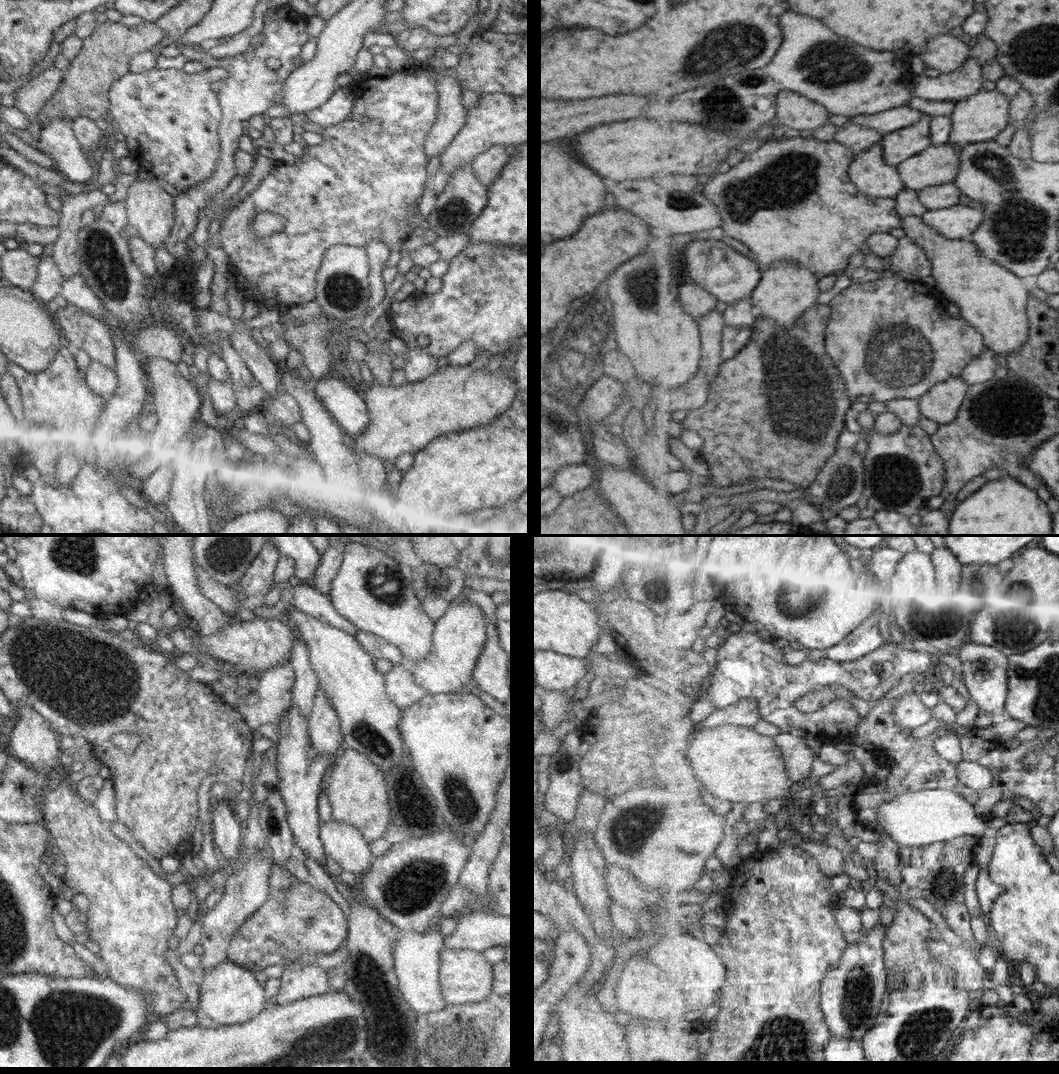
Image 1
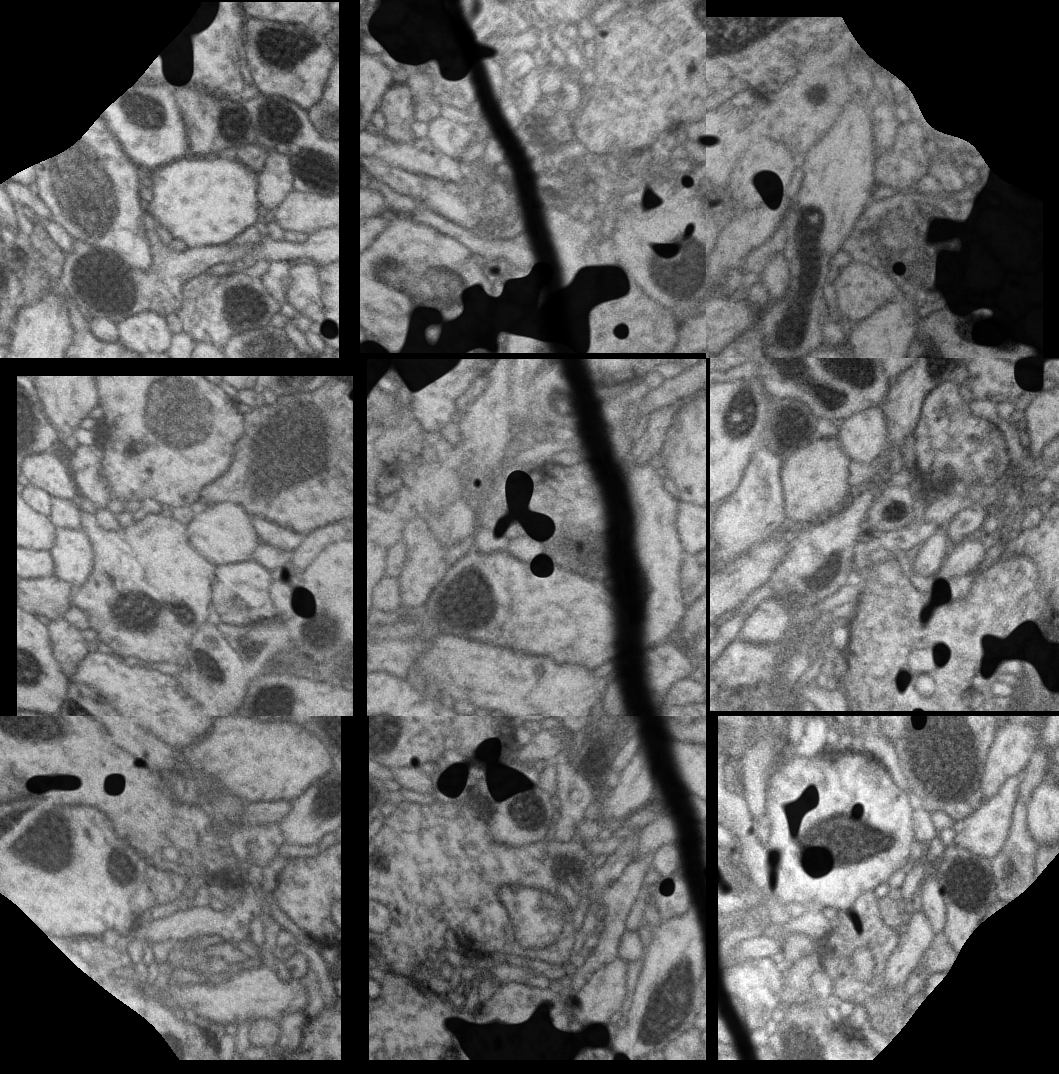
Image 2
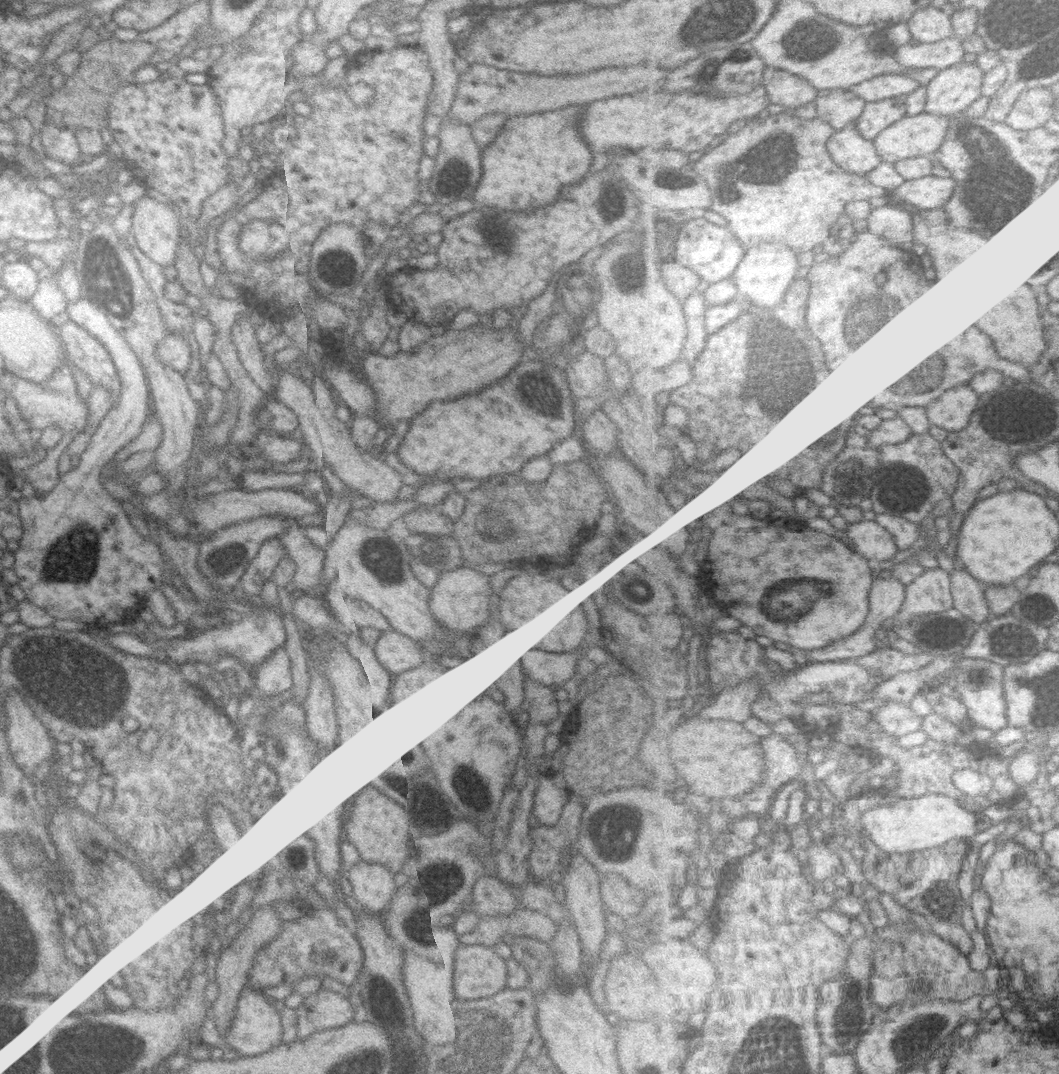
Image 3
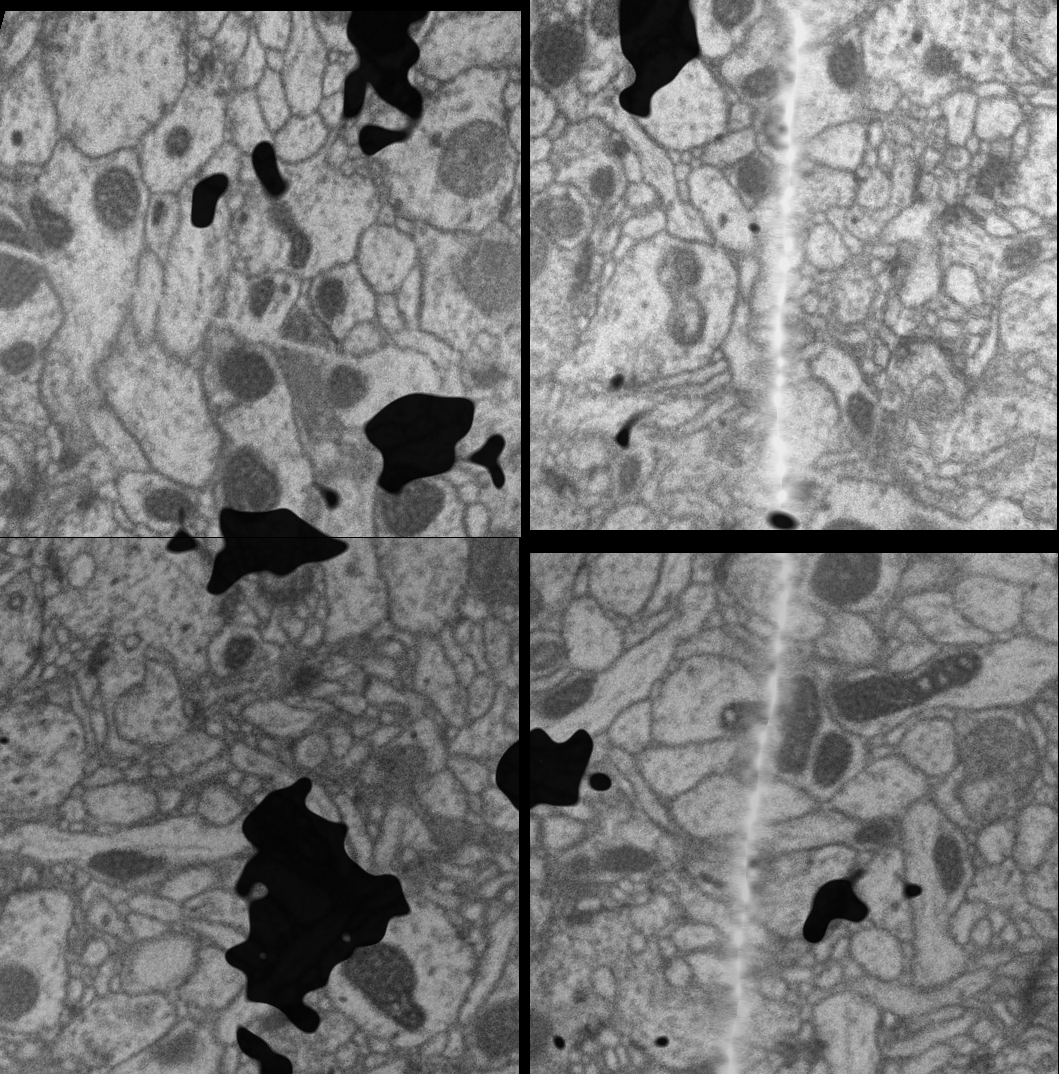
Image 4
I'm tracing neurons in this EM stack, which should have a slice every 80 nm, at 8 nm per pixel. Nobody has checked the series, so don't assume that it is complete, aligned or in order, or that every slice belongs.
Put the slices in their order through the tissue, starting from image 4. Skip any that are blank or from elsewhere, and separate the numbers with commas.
4, 2, 3, 1

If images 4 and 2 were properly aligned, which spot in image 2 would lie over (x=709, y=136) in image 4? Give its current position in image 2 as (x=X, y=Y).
(x=256, y=188)

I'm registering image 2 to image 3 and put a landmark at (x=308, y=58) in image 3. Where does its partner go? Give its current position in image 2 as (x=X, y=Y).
(x=384, y=978)

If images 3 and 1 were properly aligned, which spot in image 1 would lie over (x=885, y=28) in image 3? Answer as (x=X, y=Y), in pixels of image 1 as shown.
(x=903, y=59)

